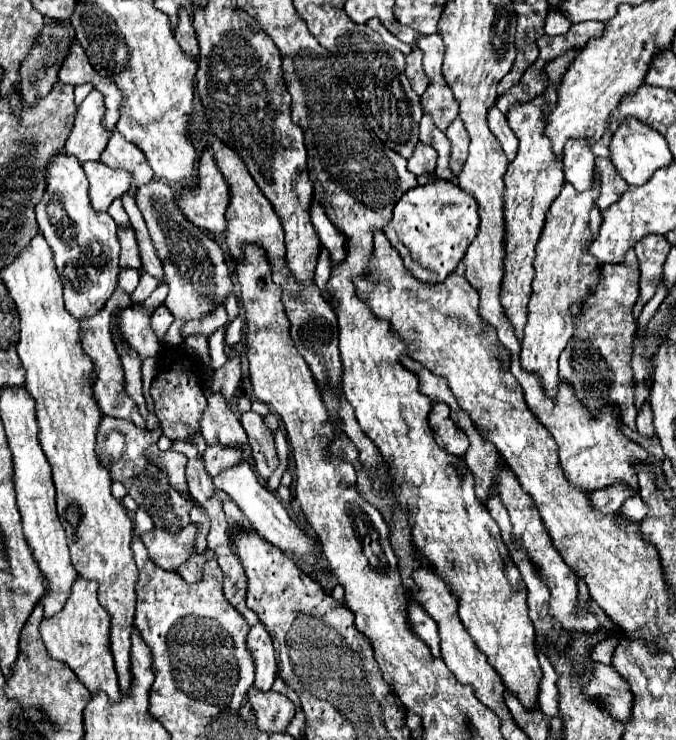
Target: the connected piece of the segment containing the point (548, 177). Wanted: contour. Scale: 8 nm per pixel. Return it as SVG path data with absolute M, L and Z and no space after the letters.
M569 52L545 64L545 80L547 80L545 90L529 102L517 102L509 106L509 114L507 114L509 126L519 138L519 150L505 174L505 230L507 234L505 234L505 276L503 276L501 304L505 308L507 318L513 322L515 334L519 340L523 336L523 326L527 318L527 302L531 296L531 282L535 276L535 270L533 270L535 246L541 238L541 226L545 226L545 214L563 186L563 162L559 158L553 158L553 148L549 146L549 138L541 134L541 118L545 118L545 110L553 106L553 94L557 94L557 86L561 86L561 78L565 76L565 70L571 66L575 56L577 52Z

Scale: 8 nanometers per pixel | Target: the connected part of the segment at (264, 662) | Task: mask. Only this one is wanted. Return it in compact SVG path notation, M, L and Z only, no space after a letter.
M255 624L247 636L247 646L255 660L255 686L261 690L269 690L277 676L277 660L273 652L273 642L265 626Z

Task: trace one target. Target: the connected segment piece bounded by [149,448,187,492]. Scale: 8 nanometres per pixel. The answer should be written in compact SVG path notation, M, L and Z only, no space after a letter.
M155 448L153 458L149 458L149 462L153 462L153 464L161 466L163 470L167 470L169 482L171 482L171 486L177 492L187 490L187 484L185 484L185 464L187 464L187 458L185 458L185 454L173 450L165 450L162 454L163 457L161 458L161 452Z

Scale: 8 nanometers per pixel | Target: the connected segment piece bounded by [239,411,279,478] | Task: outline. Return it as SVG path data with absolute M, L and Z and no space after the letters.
M253 411L243 413L239 418L248 437L248 444L253 450L255 468L263 478L269 478L273 470L279 466L273 436L263 424L263 418Z

